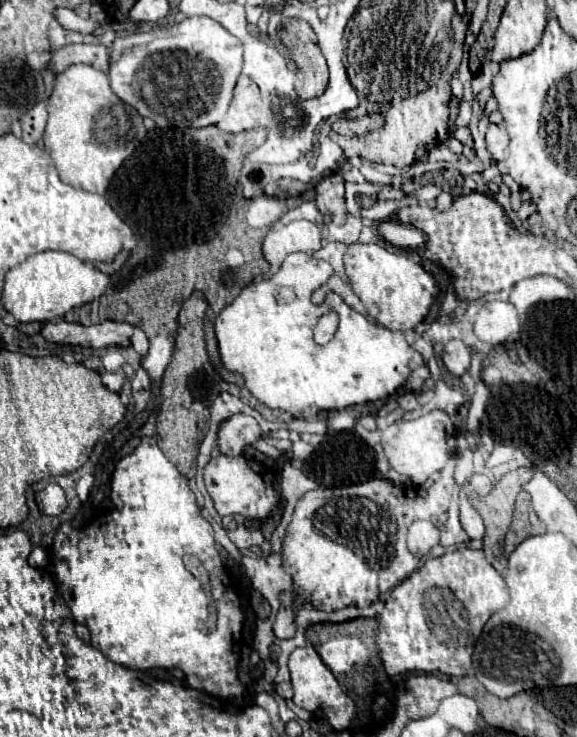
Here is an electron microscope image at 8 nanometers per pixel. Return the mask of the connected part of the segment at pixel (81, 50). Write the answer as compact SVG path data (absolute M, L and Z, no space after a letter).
M69 45L63 47L61 51L51 55L51 65L55 73L65 71L69 65L75 63L87 63L91 67L97 67L99 71L109 71L109 57L111 57L111 49L103 47L103 45Z

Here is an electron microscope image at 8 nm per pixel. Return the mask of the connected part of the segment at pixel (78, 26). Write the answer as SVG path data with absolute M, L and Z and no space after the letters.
M57 8L54 12L54 16L55 19L57 19L65 29L69 29L69 31L77 31L77 33L87 35L87 33L91 33L91 31L95 29L95 25L93 25L91 21L81 19L74 10L68 8Z

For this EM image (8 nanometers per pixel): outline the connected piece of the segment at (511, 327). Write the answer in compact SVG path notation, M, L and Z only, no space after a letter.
M509 301L485 303L473 325L473 333L489 345L503 345L507 339L517 335L519 329L521 321Z

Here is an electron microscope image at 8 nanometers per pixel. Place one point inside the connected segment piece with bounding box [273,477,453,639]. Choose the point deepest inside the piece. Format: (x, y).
(335, 558)

